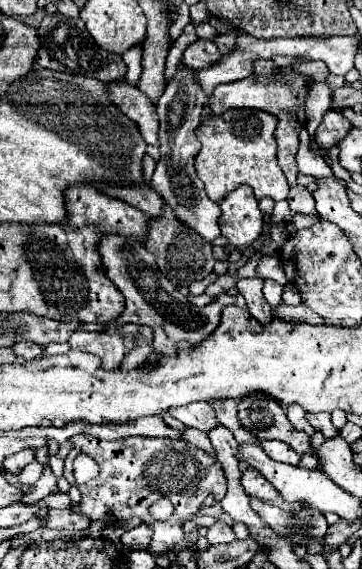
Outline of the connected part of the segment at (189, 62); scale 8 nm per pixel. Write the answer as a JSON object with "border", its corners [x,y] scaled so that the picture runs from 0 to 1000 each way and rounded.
{"border":[[[547,67],[536,77],[525,77],[508,88],[503,109],[514,109],[514,116],[530,116],[536,123],[569,123],[597,109],[608,109],[608,102],[613,95],[602,91],[602,81],[586,70]]]}

